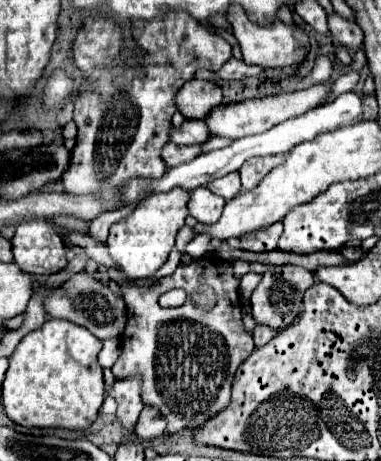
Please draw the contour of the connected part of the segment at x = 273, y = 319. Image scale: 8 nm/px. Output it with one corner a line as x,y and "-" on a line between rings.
281,265
275,271
269,269
263,273
261,283
255,287
251,295
251,307
253,307
253,317
261,325
269,327
287,327
299,313
303,293
315,283
315,277
311,271
297,267
297,265

